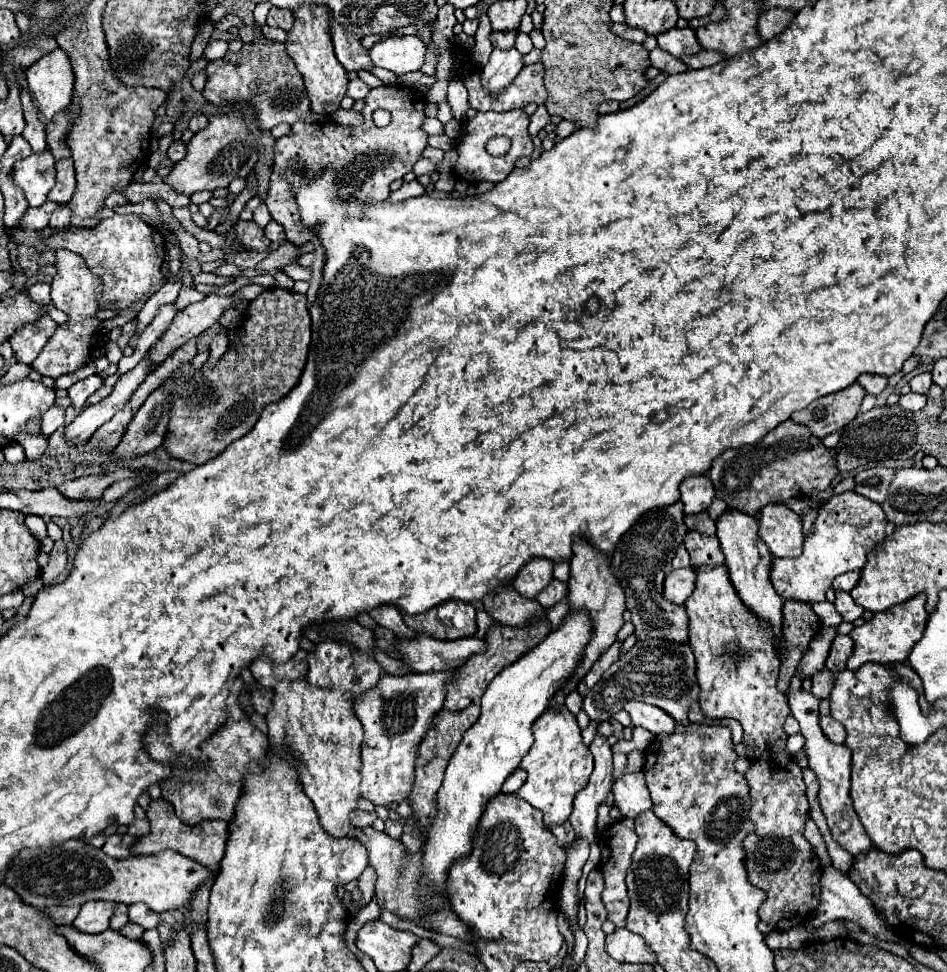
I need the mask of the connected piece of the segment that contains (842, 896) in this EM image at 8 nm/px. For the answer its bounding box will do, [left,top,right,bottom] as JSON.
[808,864,900,942]

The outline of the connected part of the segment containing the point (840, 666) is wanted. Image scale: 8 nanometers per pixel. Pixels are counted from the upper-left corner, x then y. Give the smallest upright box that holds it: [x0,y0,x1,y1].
[826,636,854,672]

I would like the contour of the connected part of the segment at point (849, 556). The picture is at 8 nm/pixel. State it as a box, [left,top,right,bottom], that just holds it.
[772,492,886,604]

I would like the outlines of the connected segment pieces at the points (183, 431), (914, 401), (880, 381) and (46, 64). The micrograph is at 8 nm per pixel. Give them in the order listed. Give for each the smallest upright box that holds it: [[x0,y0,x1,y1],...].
[[164,288,310,464],[898,392,926,410],[858,374,888,394],[26,48,74,125]]

